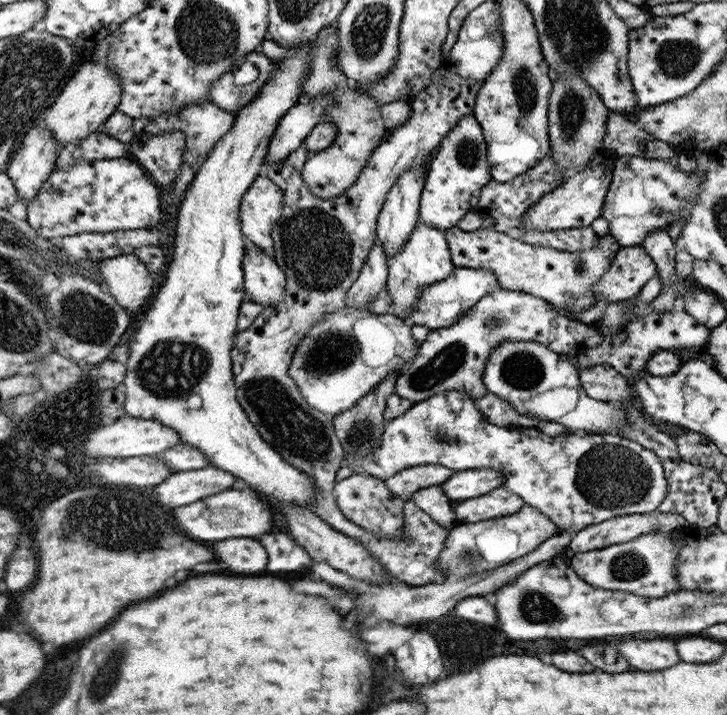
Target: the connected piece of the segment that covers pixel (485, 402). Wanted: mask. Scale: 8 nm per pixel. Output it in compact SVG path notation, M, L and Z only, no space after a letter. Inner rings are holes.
M486 393L486 396L475 399L475 402L481 414L494 426L514 430L518 430L518 428L534 428L539 432L540 420L538 418L532 418L532 416L516 412L512 408L512 404L508 404L506 400L498 398L498 395Z

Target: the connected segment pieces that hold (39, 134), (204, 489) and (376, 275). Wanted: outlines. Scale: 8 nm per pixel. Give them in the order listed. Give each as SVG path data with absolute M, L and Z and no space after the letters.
M38 122L30 127L26 132L26 140L22 140L22 144L15 149L14 156L10 160L10 168L4 171L9 175L10 180L17 188L17 194L20 197L18 202L28 208L28 204L36 198L36 194L40 192L42 184L50 176L57 162L58 144L54 140L54 136L46 130L40 128Z
M214 467L172 473L156 486L156 498L168 508L192 504L206 496L228 490L238 478L233 473Z
M375 242L370 251L368 262L365 263L361 276L348 292L345 306L354 309L364 309L366 305L380 293L389 276L386 251L383 243Z

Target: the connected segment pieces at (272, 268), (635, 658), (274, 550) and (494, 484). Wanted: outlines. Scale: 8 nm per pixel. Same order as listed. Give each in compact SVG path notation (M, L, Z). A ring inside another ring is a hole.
M248 238L244 240L245 291L251 294L251 300L255 303L277 307L286 295L284 272L266 251L250 243Z
M624 640L617 650L630 666L642 672L664 670L680 662L677 648L670 640Z
M266 534L260 542L268 552L268 572L290 572L311 564L306 550L286 534Z
M483 468L454 471L452 476L442 484L448 498L454 502L476 498L492 492L504 484L504 473L500 469Z

